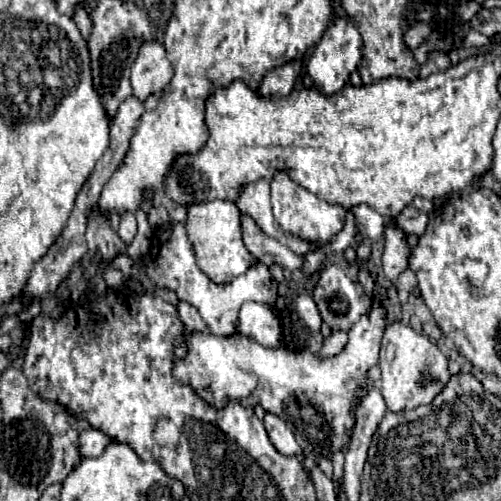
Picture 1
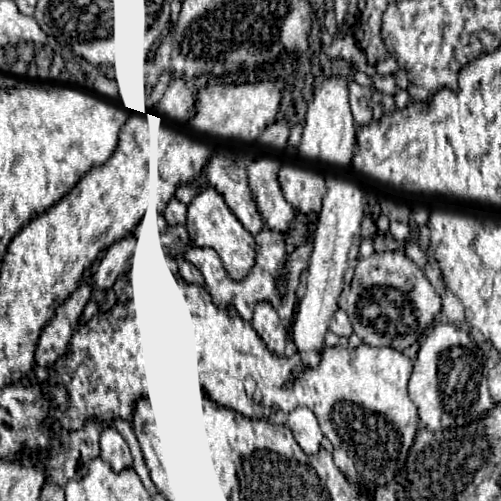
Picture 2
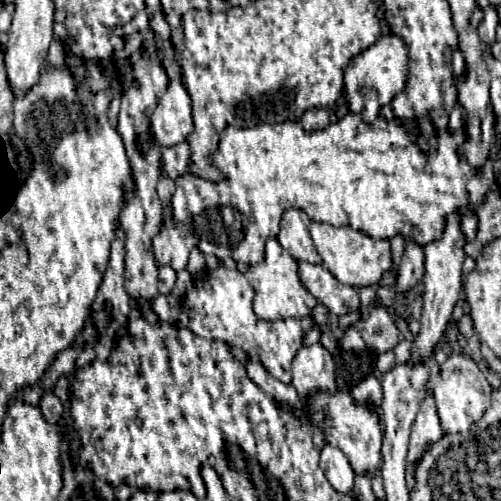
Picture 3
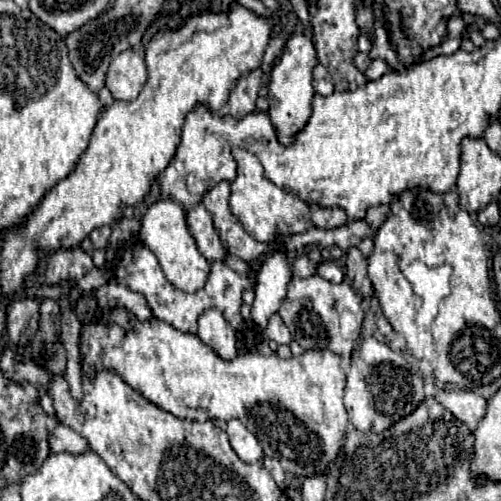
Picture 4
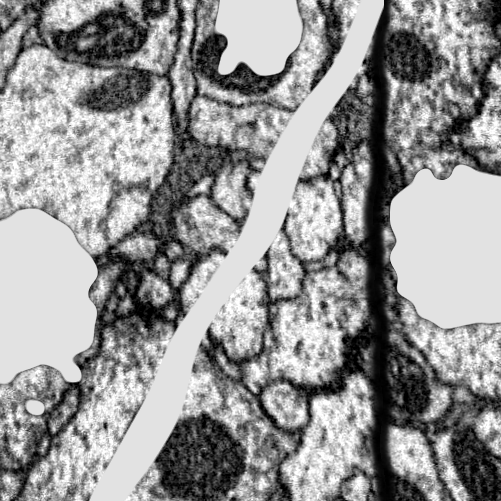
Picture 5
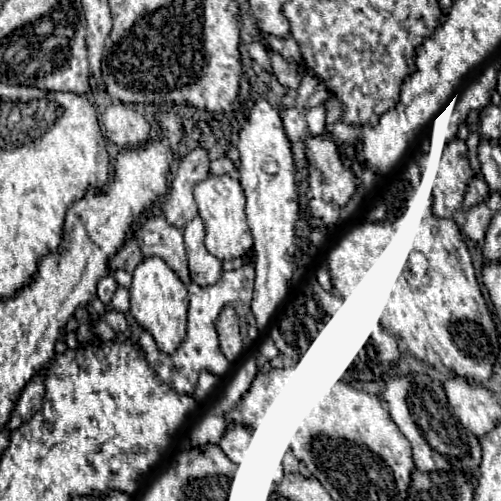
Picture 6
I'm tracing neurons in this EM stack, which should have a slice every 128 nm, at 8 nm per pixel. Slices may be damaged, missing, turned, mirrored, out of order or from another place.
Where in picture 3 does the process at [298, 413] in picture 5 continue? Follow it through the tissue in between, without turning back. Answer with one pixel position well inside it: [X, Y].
[313, 369]

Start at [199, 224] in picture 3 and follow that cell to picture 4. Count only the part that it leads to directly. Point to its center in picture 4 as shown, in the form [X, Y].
[361, 148]

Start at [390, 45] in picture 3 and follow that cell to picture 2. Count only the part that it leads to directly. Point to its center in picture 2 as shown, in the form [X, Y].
[330, 140]

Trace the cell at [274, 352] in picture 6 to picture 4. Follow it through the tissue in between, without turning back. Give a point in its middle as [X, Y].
[277, 330]

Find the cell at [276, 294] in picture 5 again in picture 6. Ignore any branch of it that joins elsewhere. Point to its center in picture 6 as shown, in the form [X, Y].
[205, 270]

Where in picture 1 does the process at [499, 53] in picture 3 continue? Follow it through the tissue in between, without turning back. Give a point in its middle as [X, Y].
[487, 22]

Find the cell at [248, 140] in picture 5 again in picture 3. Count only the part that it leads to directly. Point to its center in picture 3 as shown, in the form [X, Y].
[172, 123]

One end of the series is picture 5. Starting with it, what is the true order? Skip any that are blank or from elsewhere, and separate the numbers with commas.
5, 6, 2, 4, 1, 3

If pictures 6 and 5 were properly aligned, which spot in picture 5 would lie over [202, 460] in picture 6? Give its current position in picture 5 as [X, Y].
[318, 497]

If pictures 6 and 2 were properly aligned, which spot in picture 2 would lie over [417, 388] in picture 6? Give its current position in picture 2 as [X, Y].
[458, 366]

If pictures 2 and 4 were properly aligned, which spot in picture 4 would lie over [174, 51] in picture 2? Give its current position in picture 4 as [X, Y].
[130, 27]

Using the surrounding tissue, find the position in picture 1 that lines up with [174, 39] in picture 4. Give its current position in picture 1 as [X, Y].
[205, 37]

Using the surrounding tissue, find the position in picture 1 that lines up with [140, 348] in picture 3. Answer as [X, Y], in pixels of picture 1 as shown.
[92, 296]

